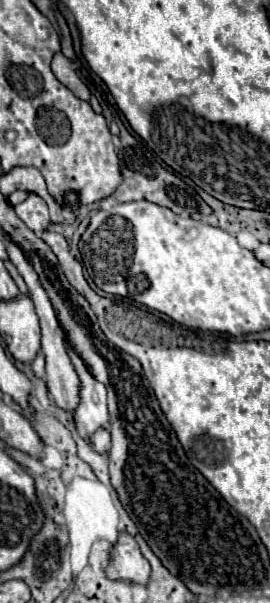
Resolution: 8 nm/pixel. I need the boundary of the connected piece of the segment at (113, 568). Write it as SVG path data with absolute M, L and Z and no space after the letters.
M126 531L120 533L116 545L110 551L106 565L106 577L112 581L128 581L138 585L148 585L150 565L148 559L140 553L138 543Z

